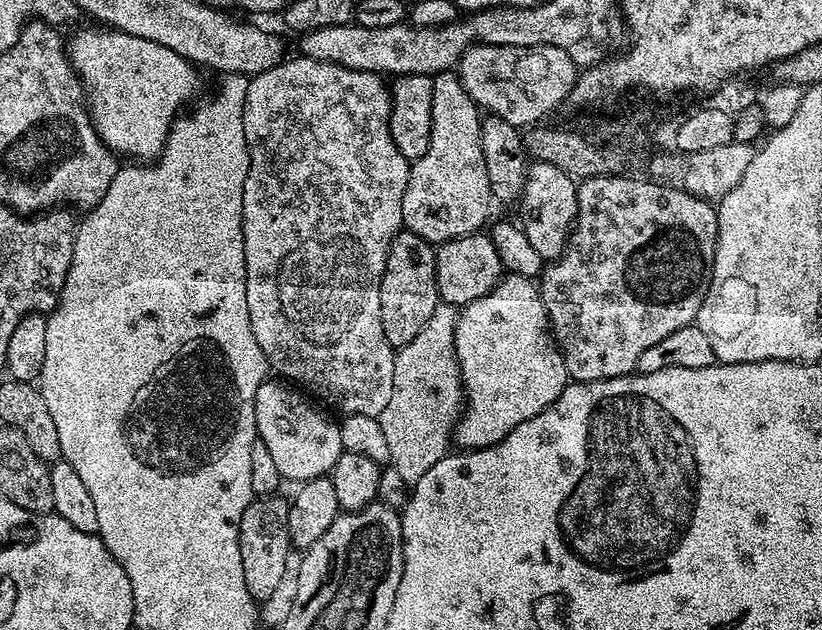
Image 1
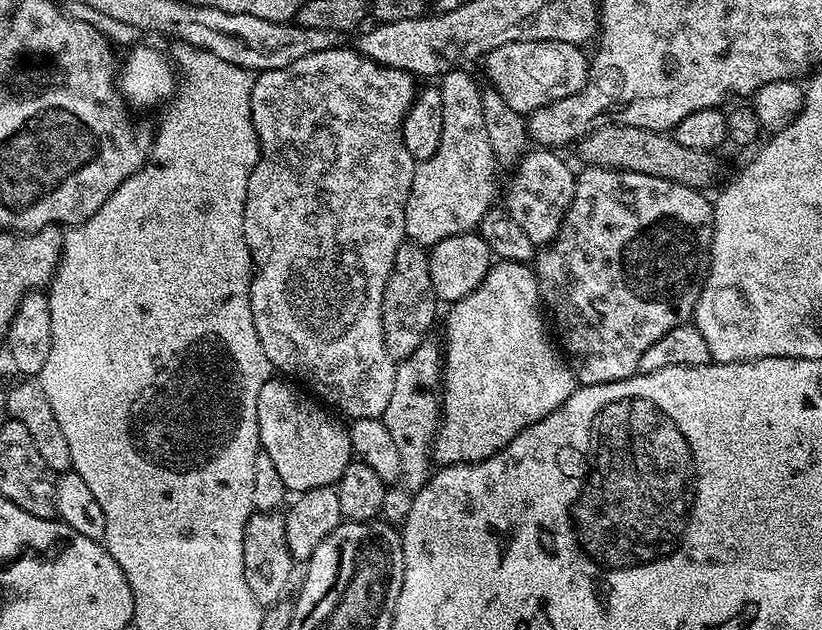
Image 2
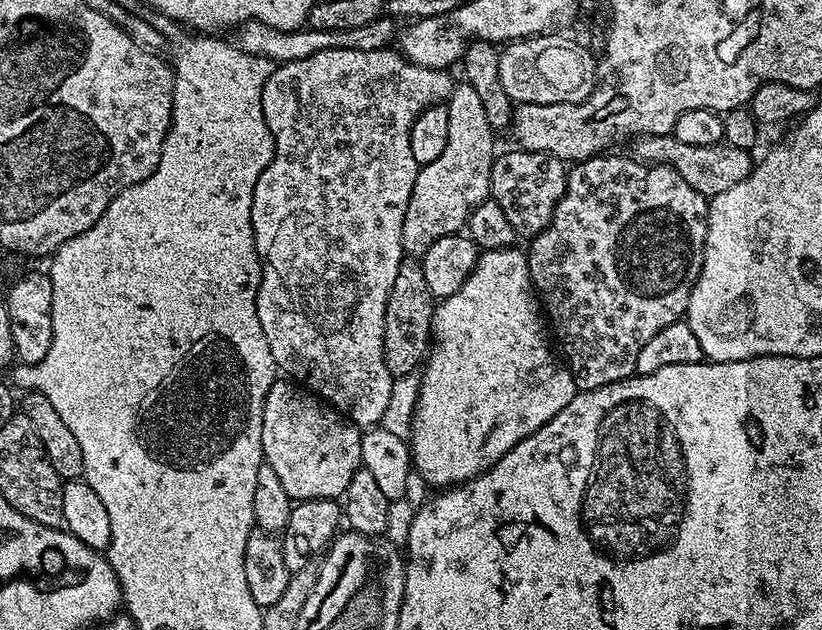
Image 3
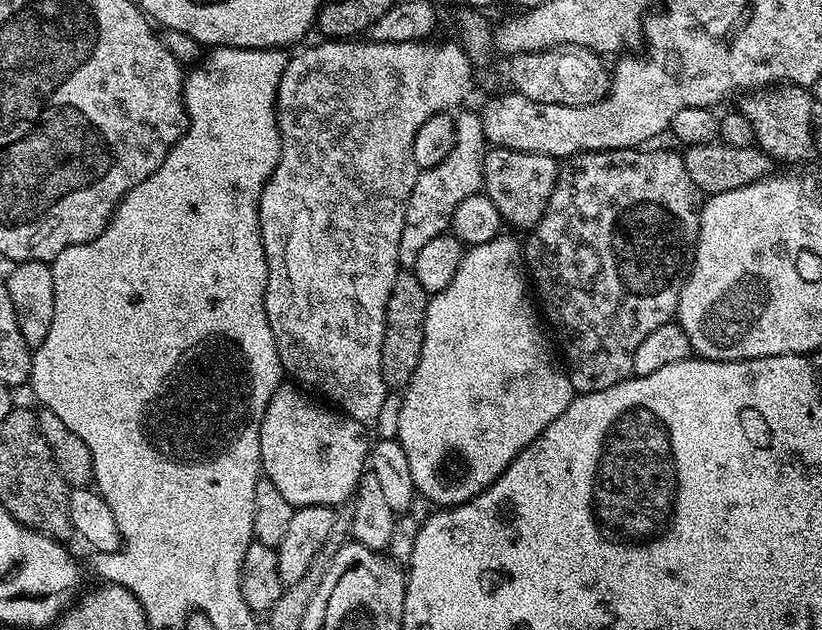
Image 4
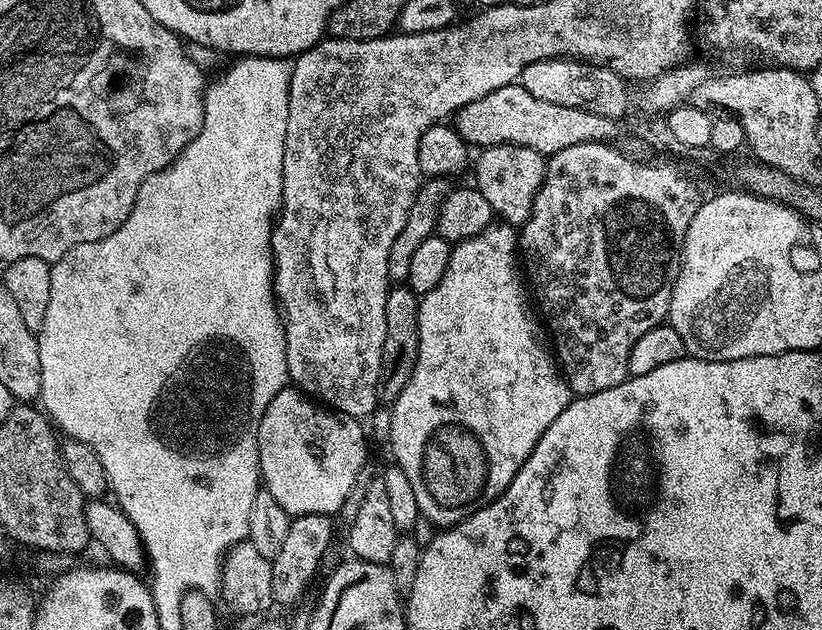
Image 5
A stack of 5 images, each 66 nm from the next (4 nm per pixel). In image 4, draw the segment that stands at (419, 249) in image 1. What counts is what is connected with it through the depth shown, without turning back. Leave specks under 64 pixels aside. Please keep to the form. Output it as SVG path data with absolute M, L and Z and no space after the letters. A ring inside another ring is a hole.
M401 270L396 273L394 286L390 286L390 298L386 302L382 338L382 378L389 389L403 389L412 381L418 358L422 358L422 338L429 299L429 292L422 290L412 271Z

